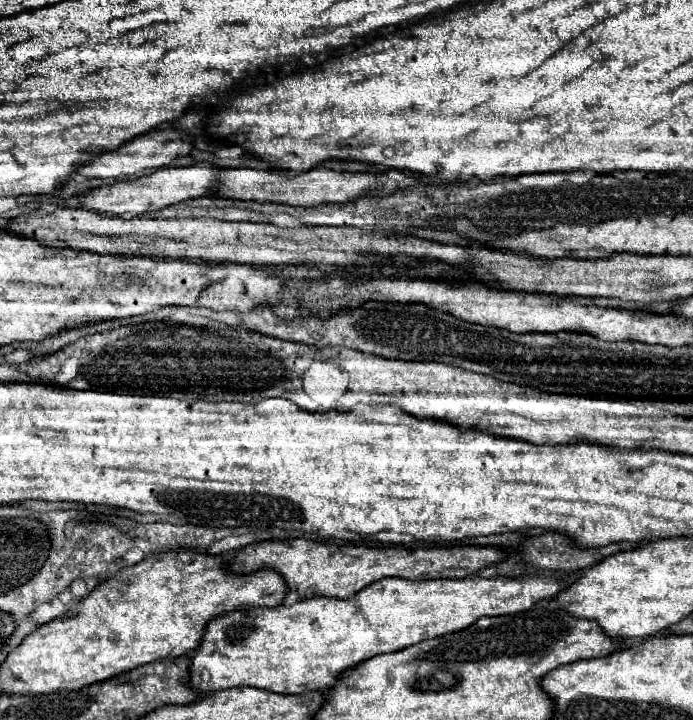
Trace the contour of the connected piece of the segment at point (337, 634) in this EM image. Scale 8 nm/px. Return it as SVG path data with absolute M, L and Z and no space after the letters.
M470 576L470 578L462 578L462 580L422 580L422 582L410 582L404 578L382 578L366 588L362 588L356 596L340 600L340 598L308 598L308 600L300 600L296 604L290 606L276 606L276 608L258 608L258 610L240 610L240 612L230 612L226 616L214 618L208 624L206 636L202 640L202 644L196 648L196 654L192 658L192 686L198 692L214 692L214 690L226 690L226 688L234 688L234 686L252 686L252 688L262 688L262 690L270 690L270 692L278 692L278 694L302 694L302 692L310 692L310 690L328 690L334 688L334 684L338 682L340 676L346 674L346 670L356 668L360 662L366 662L372 656L384 654L384 652L398 652L402 648L408 648L412 644L418 644L426 638L438 638L444 634L452 634L458 632L462 628L468 628L470 624L474 624L478 618L482 616L506 616L506 614L516 614L516 612L526 612L530 610L536 602L540 600L548 600L554 598L556 594L560 594L564 590L564 582L558 578L546 578L546 576L518 576L518 578L482 578L482 576Z

